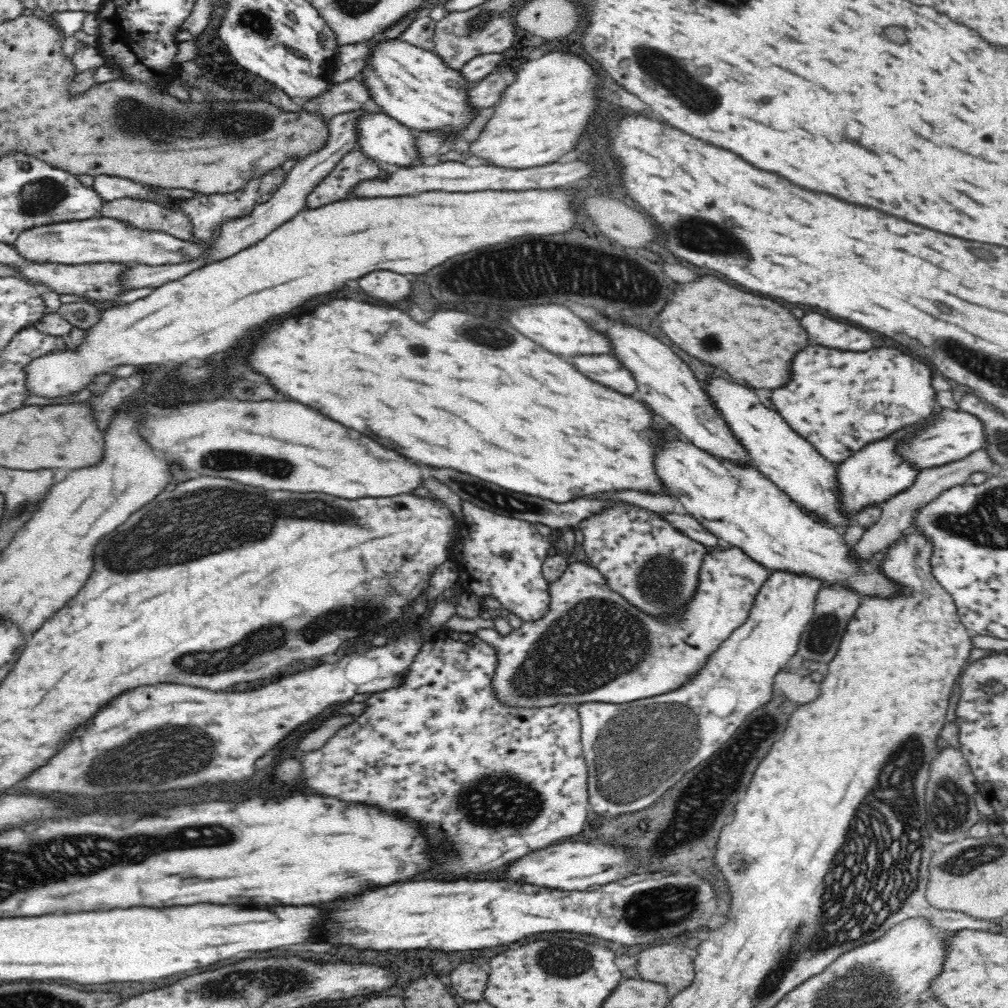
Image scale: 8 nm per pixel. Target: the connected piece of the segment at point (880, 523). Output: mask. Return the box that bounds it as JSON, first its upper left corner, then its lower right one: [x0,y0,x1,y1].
[853,449,999,559]

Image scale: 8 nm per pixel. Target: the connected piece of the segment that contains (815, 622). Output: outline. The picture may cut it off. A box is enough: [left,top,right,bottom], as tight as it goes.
[798,587,862,662]

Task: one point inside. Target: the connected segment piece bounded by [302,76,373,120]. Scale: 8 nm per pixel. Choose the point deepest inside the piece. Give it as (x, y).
(352, 94)

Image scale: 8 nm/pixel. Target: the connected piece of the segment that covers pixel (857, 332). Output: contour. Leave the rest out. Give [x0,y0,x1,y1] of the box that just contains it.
[802,314,874,350]

